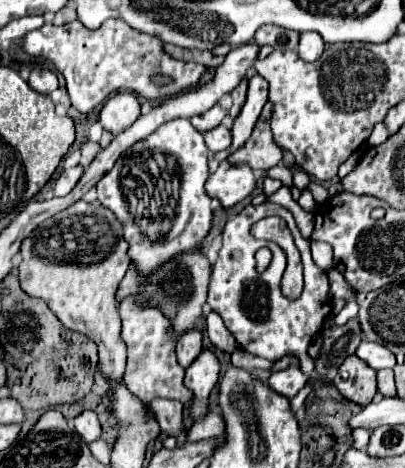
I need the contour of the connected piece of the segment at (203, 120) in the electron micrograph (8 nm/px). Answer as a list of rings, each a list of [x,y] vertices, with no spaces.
[[[214,105],[212,109],[208,109],[206,113],[202,113],[202,115],[196,115],[196,117],[192,117],[190,121],[192,121],[192,125],[200,131],[200,133],[204,133],[204,131],[210,131],[210,129],[214,129],[216,125],[220,125],[220,121],[224,119],[224,111],[218,107],[218,105]]]

